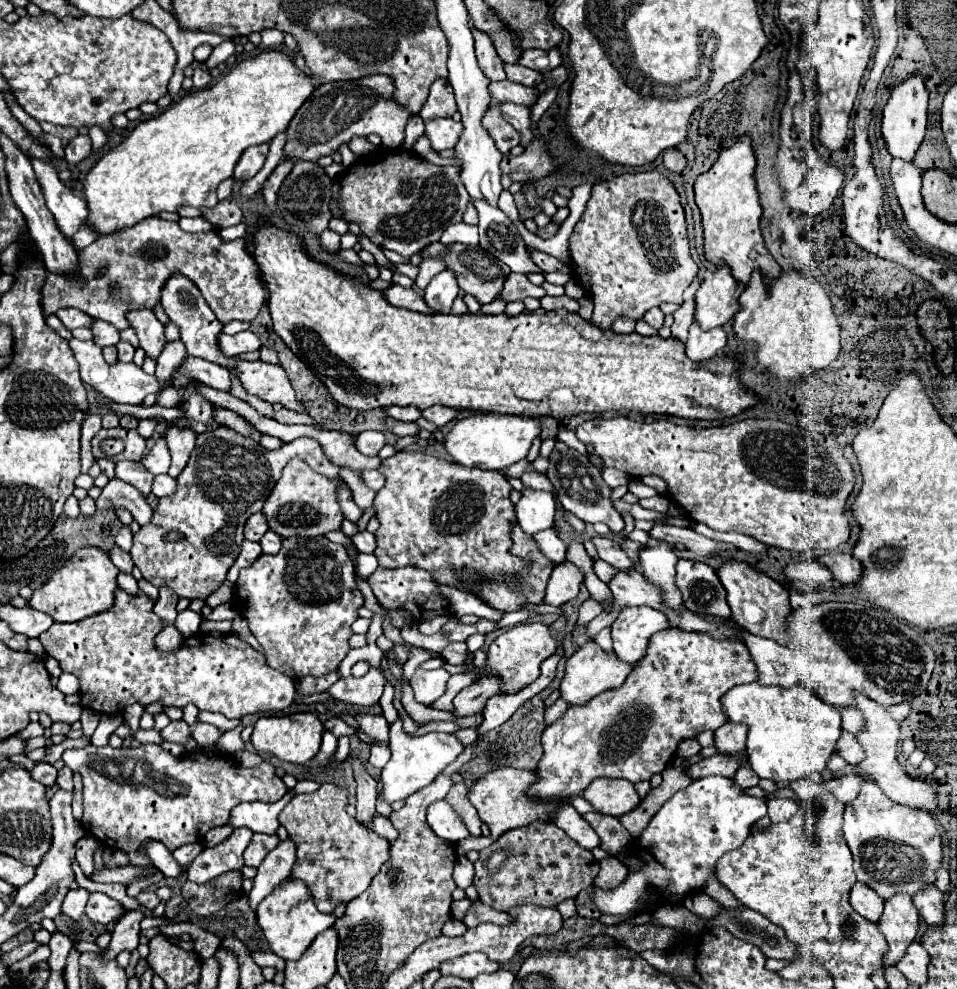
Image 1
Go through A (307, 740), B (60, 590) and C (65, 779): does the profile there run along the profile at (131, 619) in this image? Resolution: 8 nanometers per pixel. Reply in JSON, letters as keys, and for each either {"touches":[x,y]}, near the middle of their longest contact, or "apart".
{"A":{"touches":[272,714]},"B":{"touches":[92,615]},"C":"apart"}

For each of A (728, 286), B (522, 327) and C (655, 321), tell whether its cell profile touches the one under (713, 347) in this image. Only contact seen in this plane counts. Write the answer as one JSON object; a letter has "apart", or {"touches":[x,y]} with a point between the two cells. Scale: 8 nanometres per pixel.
{"A":{"touches":[706,330]},"B":{"touches":[698,362]},"C":"apart"}

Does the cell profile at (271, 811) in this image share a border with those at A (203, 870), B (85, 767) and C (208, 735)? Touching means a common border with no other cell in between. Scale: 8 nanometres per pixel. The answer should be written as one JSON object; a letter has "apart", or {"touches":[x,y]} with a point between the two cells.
{"A":{"touches":[245,827]},"B":{"touches":[252,801]},"C":"apart"}

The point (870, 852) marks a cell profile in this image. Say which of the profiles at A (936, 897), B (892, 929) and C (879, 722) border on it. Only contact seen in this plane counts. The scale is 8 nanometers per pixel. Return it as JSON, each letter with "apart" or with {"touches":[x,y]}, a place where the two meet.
{"A":{"touches":[923,888]},"B":{"touches":[898,891]},"C":{"touches":[895,800]}}

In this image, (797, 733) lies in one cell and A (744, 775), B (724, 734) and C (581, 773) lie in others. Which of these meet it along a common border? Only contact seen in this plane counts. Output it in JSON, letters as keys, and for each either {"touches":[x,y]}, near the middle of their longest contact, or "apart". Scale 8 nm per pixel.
{"A":{"touches":[754,771]},"B":{"touches":[746,735]},"C":{"touches":[726,691]}}

